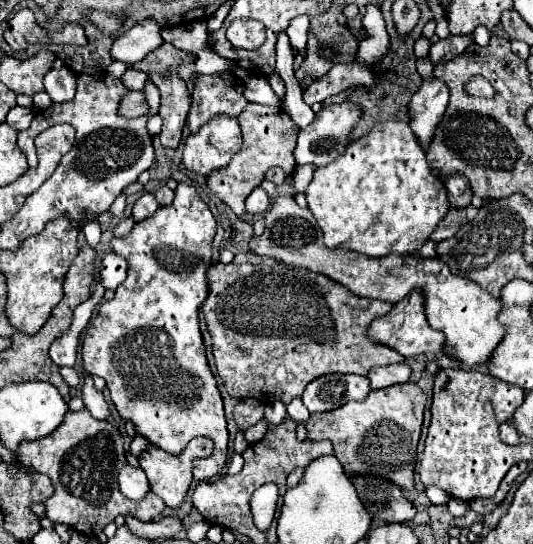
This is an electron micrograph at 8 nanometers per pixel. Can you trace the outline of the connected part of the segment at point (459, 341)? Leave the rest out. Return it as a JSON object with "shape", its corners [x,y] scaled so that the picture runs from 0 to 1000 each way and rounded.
{"shape":[[[546,357],[520,360],[508,382],[497,390],[497,426],[471,441],[471,463],[501,467],[542,489],[602,500],[670,544],[711,548],[734,559],[760,548],[771,533],[790,533],[805,599],[835,614],[831,643],[872,669],[910,669],[936,625],[947,618],[944,599],[932,592],[940,555],[914,540],[914,533],[906,533],[899,522],[850,507],[827,474],[790,474],[775,467],[685,474],[685,467],[659,460],[617,460],[606,452],[602,419],[595,415],[583,386],[565,382]]]}

